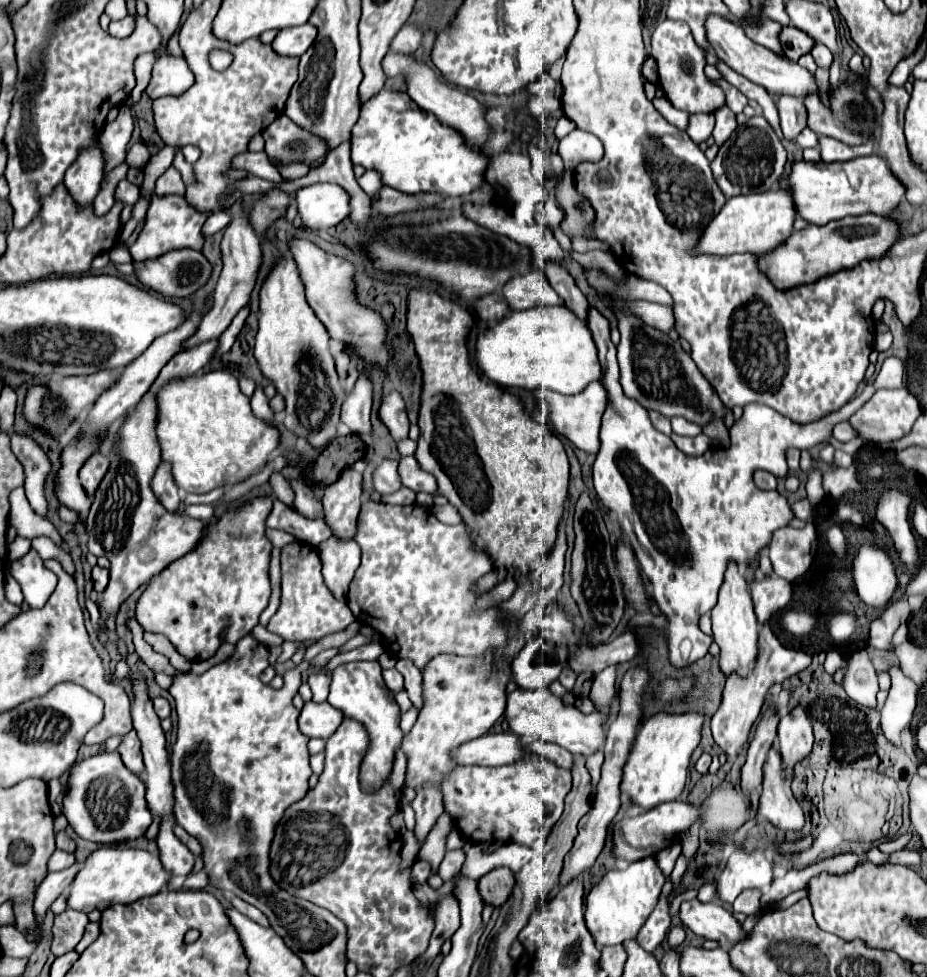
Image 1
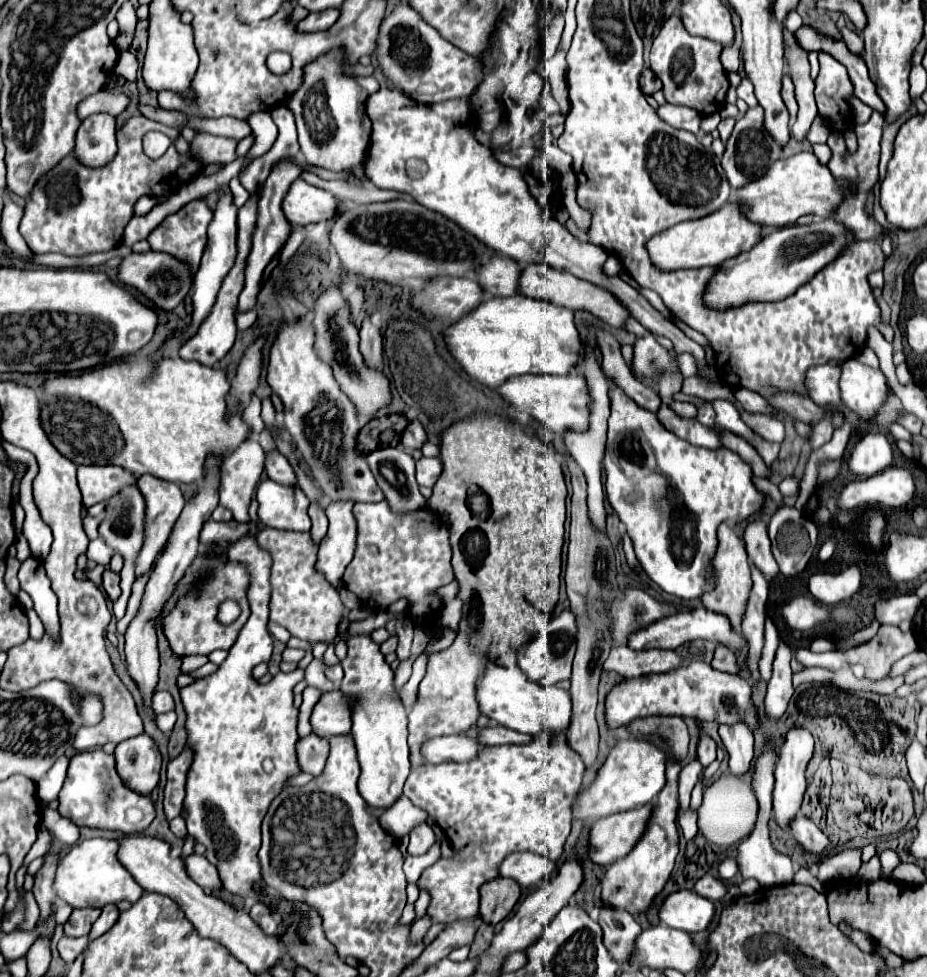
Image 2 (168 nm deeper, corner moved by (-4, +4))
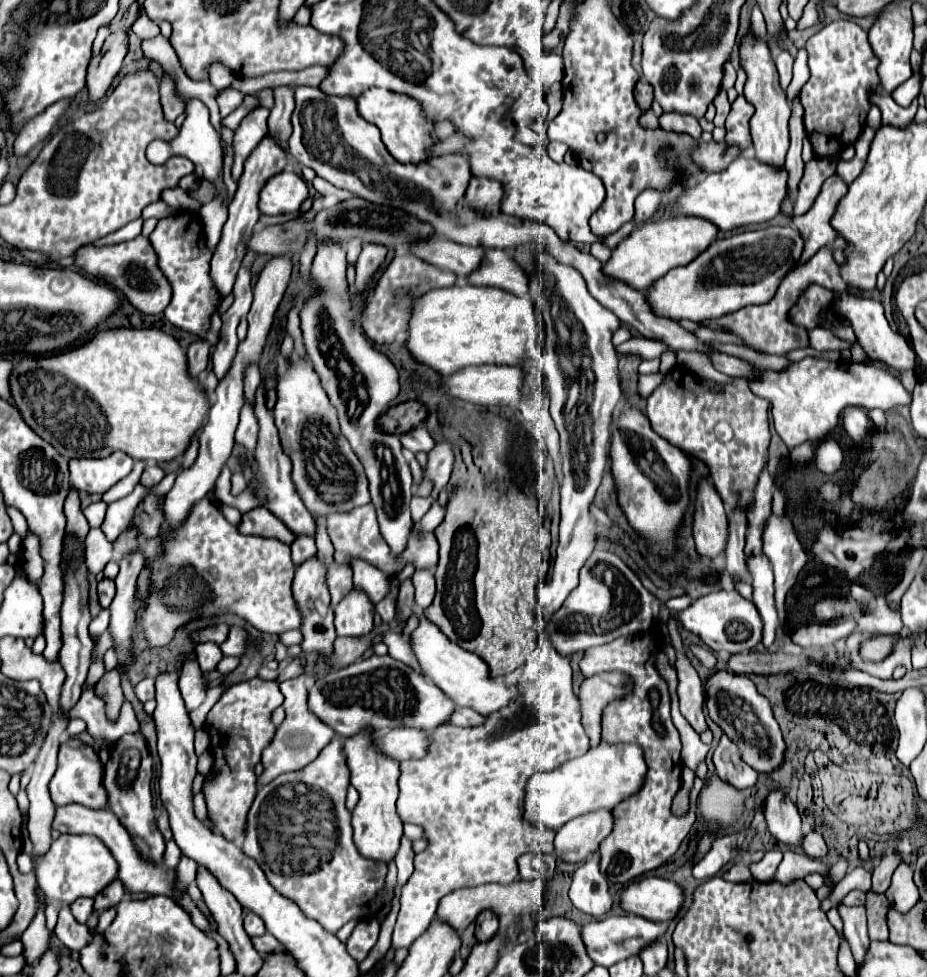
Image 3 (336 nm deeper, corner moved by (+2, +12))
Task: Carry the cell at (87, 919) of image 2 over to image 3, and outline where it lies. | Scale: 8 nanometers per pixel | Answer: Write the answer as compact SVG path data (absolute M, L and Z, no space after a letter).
M88 897L76 899L76 901L70 905L74 919L76 919L78 923L86 923L88 917L90 917L90 913L92 913L92 905L94 905L94 899L88 899Z

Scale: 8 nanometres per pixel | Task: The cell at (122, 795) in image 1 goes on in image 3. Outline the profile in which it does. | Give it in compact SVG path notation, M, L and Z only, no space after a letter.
M68 739L66 743L60 745L60 751L58 751L58 769L50 781L50 797L56 807L68 805L68 803L80 803L90 809L106 809L108 793L104 789L102 777L104 777L104 765L96 749L82 743L80 739Z

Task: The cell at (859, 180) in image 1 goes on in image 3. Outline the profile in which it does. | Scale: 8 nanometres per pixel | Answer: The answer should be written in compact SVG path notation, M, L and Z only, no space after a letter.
M756 157L734 159L722 173L712 173L694 187L682 191L680 199L670 205L672 215L696 215L712 221L722 231L744 225L758 225L780 215L780 207L788 197L788 171L786 167L772 167L758 163Z

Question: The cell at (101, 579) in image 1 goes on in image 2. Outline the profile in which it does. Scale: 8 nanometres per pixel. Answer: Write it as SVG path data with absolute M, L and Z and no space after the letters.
M110 569L104 571L104 575L102 575L102 587L104 587L106 595L108 595L112 601L116 601L116 599L120 597L120 575L112 573Z

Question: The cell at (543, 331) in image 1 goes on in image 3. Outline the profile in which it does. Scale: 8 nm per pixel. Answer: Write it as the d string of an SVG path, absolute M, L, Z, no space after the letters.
M454 285L454 287L448 287L448 289L432 289L428 291L426 295L420 297L420 301L416 303L416 309L414 309L414 317L410 321L410 335L408 335L408 349L410 353L420 359L422 363L430 365L432 369L436 369L438 373L442 375L454 375L454 371L462 371L464 367L472 367L472 365L486 365L486 363L492 363L492 365L520 365L522 361L530 359L530 357L536 357L542 349L536 347L536 339L544 335L544 327L540 325L540 319L538 319L538 311L536 311L536 303L530 299L530 297L516 297L508 291L500 291L496 287L476 287L476 285Z

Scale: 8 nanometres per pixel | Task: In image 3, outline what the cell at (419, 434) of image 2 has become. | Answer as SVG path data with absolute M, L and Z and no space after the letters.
M424 425L414 427L412 431L404 433L404 435L400 437L400 441L402 441L402 445L404 445L408 451L412 451L412 453L418 453L418 451L430 451L430 449L434 447L434 439L430 437L430 433L426 431Z

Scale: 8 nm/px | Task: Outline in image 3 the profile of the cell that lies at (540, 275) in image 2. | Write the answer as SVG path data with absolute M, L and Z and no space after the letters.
M486 249L482 265L468 277L468 283L498 287L514 295L530 293L528 273L516 263L516 259L512 259L508 251L502 249Z

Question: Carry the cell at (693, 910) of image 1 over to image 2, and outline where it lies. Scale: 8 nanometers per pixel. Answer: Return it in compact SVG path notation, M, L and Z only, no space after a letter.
M682 889L664 899L658 907L658 917L660 923L686 933L704 931L714 917L714 905L706 897Z

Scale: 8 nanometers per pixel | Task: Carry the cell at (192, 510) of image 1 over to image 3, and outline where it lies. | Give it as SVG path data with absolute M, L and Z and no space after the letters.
M216 501L214 505L216 505L216 509L220 509L220 513L222 513L222 515L232 523L232 525L238 525L238 523L240 523L242 513L236 511L236 507L228 507L226 503L220 503L220 501Z

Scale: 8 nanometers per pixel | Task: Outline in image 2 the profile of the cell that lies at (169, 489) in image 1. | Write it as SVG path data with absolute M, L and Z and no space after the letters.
M142 475L138 479L138 489L144 497L146 511L144 511L144 545L142 545L140 555L136 559L136 579L150 571L156 555L160 553L160 549L164 547L164 543L170 535L170 527L174 525L174 519L178 519L178 511L182 511L182 507L186 505L182 491L176 483L166 483L164 479L158 479L154 475Z

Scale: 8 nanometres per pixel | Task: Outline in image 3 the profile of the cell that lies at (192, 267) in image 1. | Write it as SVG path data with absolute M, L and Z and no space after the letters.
M138 235L132 241L110 245L110 247L84 245L78 249L76 265L82 267L84 271L88 271L90 275L104 279L114 289L122 291L128 297L128 301L146 315L162 313L164 307L170 303L172 287L170 287L168 279L164 279L164 275L160 273L158 259L156 259L156 253L154 253L148 237Z

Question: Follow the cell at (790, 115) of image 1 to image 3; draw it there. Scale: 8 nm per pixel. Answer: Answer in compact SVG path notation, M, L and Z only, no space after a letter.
M780 51L780 55L776 57L776 67L778 67L778 73L780 73L782 89L786 89L792 81L792 63L794 63L794 59L786 51Z

